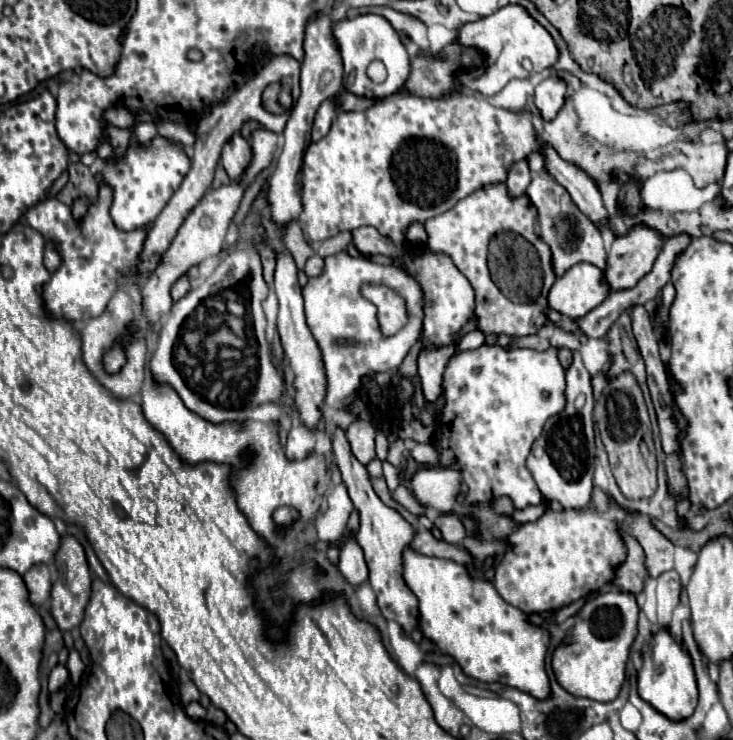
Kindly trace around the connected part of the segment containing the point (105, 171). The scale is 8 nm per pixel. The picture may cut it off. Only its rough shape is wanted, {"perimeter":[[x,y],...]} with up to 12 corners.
{"perimeter":[[156,136],[130,144],[102,178],[122,230],[148,226],[178,190],[190,158]]}

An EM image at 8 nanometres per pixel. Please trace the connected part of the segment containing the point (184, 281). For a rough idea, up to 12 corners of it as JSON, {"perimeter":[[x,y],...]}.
{"perimeter":[[188,274],[172,284],[172,298],[180,300],[190,290]]}

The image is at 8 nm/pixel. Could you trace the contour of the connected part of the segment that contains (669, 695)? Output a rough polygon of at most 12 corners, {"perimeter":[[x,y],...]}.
{"perimeter":[[666,630],[644,646],[638,694],[672,722],[694,714],[692,660]]}

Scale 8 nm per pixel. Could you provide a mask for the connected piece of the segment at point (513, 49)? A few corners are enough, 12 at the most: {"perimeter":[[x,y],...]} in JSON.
{"perimeter":[[512,4],[464,24],[456,44],[480,66],[462,88],[492,98],[512,78],[552,68],[552,36]]}

